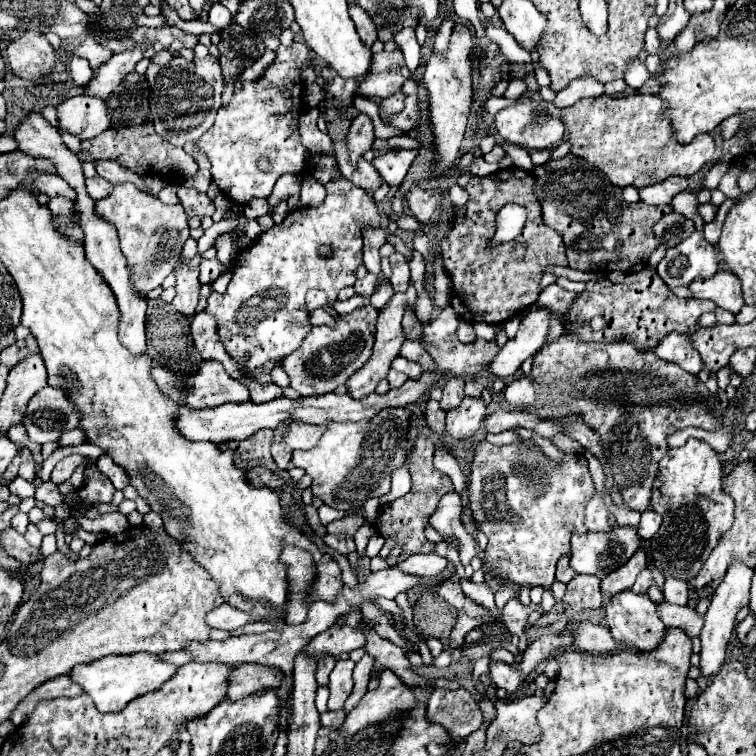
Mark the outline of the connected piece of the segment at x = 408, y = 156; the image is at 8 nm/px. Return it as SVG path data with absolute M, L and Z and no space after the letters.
M386 150L378 158L374 158L372 164L380 172L384 182L398 188L416 156L418 156L418 150Z

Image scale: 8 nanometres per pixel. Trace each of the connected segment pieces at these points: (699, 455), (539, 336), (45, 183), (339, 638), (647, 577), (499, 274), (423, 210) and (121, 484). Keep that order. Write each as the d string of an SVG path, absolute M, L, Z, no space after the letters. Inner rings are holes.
M694 438L682 448L670 448L660 462L660 472L652 490L652 508L662 514L664 522L660 532L650 540L650 554L654 566L666 578L690 582L716 548L720 536L732 526L734 502L722 490L720 476L720 456L708 444Z
M542 308L536 312L528 312L526 318L520 322L518 334L500 348L500 352L496 354L496 358L492 360L488 370L500 378L514 376L516 370L522 366L522 362L526 358L534 356L538 352L538 348L544 344L546 332L548 332L548 322L550 322L550 312L546 312Z
M38 174L36 182L34 182L36 190L54 198L54 196L66 196L70 200L76 200L76 192L74 188L68 186L68 182L60 176L50 176L50 174Z
M328 628L320 636L312 638L312 642L306 646L306 654L312 658L320 658L324 654L328 656L340 656L342 652L352 652L356 648L364 646L364 632L362 630L352 630L352 628Z
M646 568L638 578L636 578L636 582L634 582L634 586L632 586L632 590L636 592L636 594L644 594L650 586L652 586L652 582L654 582L654 578L652 578L652 572Z
M518 168L498 170L490 176L472 176L466 192L468 202L464 208L454 206L452 228L440 240L440 258L444 272L450 278L450 306L456 316L466 322L488 322L504 324L508 318L516 316L520 310L532 306L540 296L542 272L548 266L568 266L566 248L560 234L542 222L540 202L532 194L530 172ZM504 204L520 204L526 208L528 218L520 236L512 242L502 242L490 248L490 240L496 232L496 214ZM524 244L526 254L522 258L514 256L514 246Z
M410 188L406 192L406 202L408 202L408 208L412 212L412 216L418 220L418 222L428 222L434 214L434 210L438 208L442 200L442 192L440 190L422 190L422 188Z
M112 462L112 466L110 466L110 480L112 480L112 484L114 484L114 488L116 490L124 490L128 484L130 484L130 476L128 476L128 472L122 468L122 466L118 466L118 464L114 464Z

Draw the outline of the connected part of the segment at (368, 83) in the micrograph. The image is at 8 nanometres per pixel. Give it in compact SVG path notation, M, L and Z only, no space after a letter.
M380 52L372 56L368 74L360 80L356 94L366 98L388 98L394 92L400 92L402 84L410 78L410 72L404 64L402 52Z

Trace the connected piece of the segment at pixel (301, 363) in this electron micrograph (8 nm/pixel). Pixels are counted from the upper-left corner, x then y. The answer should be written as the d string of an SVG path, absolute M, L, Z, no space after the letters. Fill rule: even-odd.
M366 304L352 310L350 314L338 314L336 326L314 326L300 348L296 348L296 352L286 356L282 362L284 372L292 380L292 388L300 394L326 394L334 392L334 388L340 384L340 378L342 384L346 384L346 380L358 368L362 368L372 354L376 316L378 310L372 304ZM328 378L332 378L332 390L328 386Z

